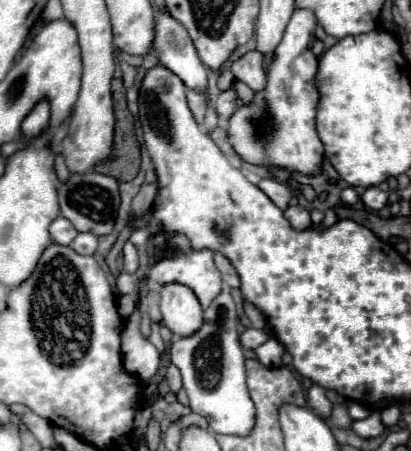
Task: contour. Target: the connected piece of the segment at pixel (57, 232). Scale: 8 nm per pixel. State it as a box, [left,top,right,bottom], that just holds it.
[49,216,77,246]

